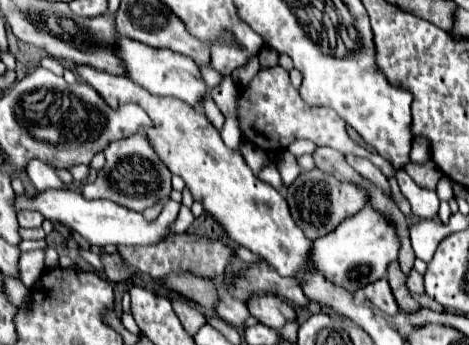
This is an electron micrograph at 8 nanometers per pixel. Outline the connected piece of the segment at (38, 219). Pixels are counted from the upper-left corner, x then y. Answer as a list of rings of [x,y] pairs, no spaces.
[[[21,210],[21,212],[17,214],[17,220],[19,220],[19,226],[21,226],[21,228],[39,228],[45,218],[43,218],[43,214],[39,214],[39,212]]]

